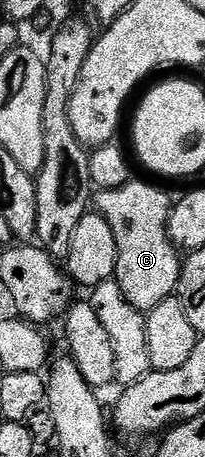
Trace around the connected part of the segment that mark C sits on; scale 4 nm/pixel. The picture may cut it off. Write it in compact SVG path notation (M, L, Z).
M136 178L129 179L128 183L114 190L97 191L94 196L95 211L106 218L106 222L110 222L110 230L114 230L114 238L118 242L115 282L124 295L125 302L145 314L158 306L158 302L166 302L166 298L173 296L180 281L182 256L168 236L168 214L173 203L173 197L168 197L162 189Z

